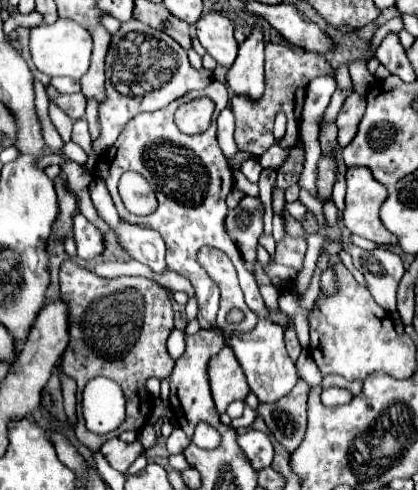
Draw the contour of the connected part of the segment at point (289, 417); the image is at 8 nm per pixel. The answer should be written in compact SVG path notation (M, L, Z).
M298 381L296 387L274 403L260 403L258 415L266 421L272 435L288 451L294 451L306 433L306 411L308 411L310 385Z

